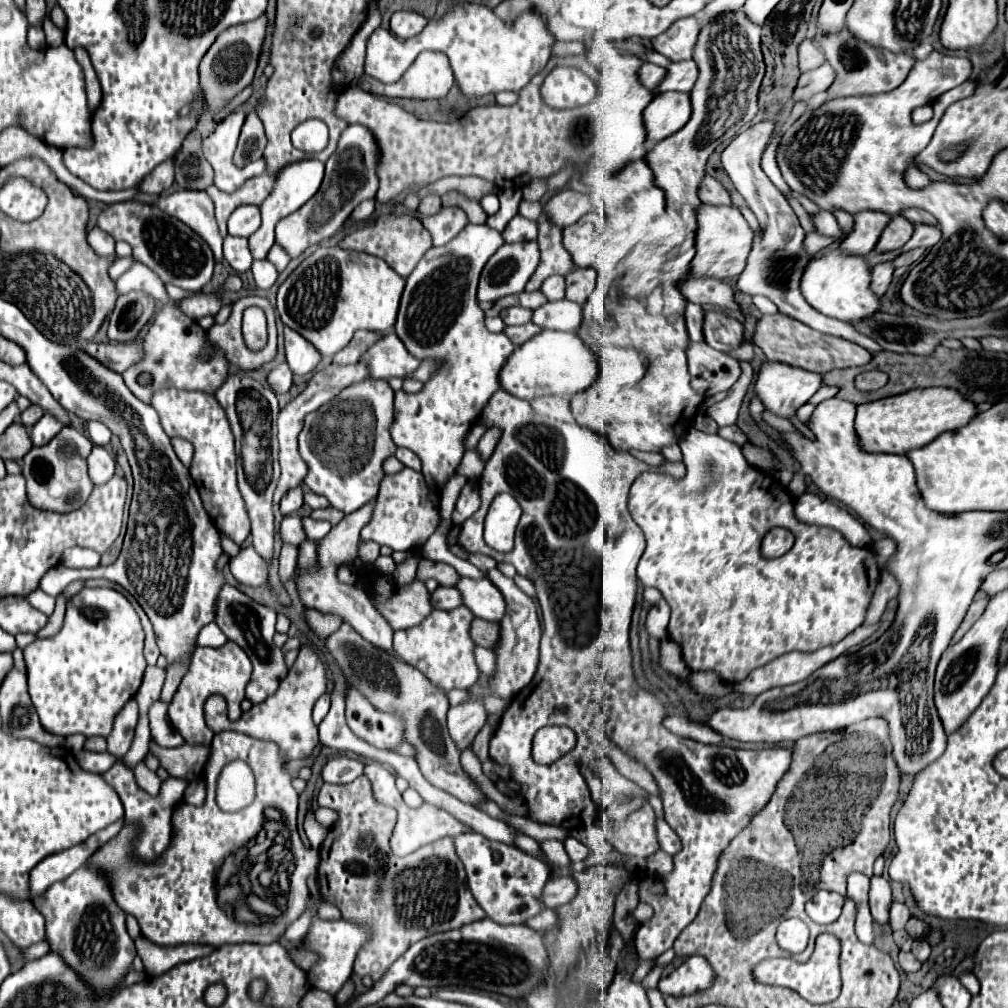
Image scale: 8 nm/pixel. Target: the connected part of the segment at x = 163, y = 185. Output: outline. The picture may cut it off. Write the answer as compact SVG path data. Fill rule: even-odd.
M167 161L165 165L157 165L157 169L149 177L145 177L145 181L139 185L139 191L159 195L171 185L173 185L173 161Z

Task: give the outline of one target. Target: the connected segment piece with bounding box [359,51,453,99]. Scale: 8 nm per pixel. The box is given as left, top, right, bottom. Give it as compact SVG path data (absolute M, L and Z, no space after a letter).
M437 51L421 53L401 81L381 85L371 77L361 77L359 87L381 97L407 97L407 99L441 99L453 87L453 73L449 59Z

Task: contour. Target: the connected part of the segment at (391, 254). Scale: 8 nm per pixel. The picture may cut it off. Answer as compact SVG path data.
M391 213L391 215L381 215L375 221L375 225L369 225L369 227L349 233L345 239L341 239L337 243L337 247L375 255L375 257L387 261L387 265L397 275L407 277L411 273L411 269L417 265L417 261L423 257L423 253L431 247L431 237L419 219L415 219L411 215L393 215Z

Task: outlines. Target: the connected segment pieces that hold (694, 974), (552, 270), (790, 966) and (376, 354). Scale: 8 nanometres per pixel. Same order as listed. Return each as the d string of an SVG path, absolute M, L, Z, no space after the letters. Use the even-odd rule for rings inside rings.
M691 955L667 977L661 977L659 991L663 995L691 995L695 991L707 989L711 981L713 971L707 965L707 959L703 959L701 955Z
M541 215L537 225L539 225L537 243L541 251L541 261L537 265L537 271L531 275L531 279L525 285L525 291L529 293L537 291L547 277L567 275L575 267L569 251L563 247L563 231L559 229L559 225L551 223L547 215Z
M828 933L819 935L816 939L815 949L809 962L799 964L793 959L769 959L761 961L755 967L755 979L767 985L781 985L797 991L803 999L809 1003L829 1003L833 1001L841 991L841 979L839 979L839 940Z
M387 333L375 341L361 359L367 365L371 379L407 379L421 365L395 333Z

